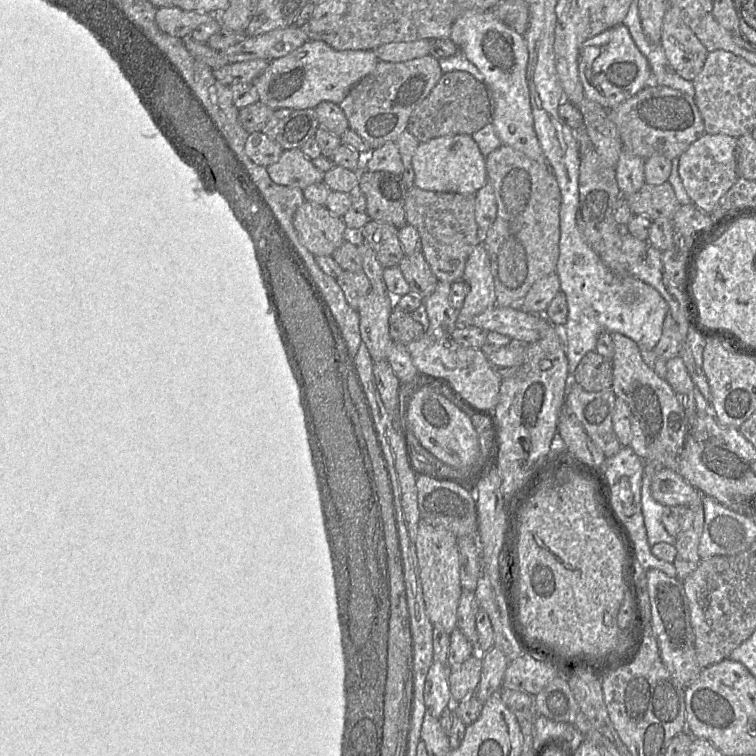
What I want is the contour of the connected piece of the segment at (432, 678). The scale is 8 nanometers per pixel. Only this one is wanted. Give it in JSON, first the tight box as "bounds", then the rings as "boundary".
{"bounds":[424,661,453,718],"boundary":[[[434,661],[431,664],[424,686],[424,703],[427,712],[436,718],[453,705],[449,689],[449,668],[446,663]]]}

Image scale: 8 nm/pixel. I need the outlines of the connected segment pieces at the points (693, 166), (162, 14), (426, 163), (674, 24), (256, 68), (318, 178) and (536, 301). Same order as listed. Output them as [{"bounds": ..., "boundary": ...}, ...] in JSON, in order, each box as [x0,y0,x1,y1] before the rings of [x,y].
[{"bounds":[678,133,739,214],"boundary":[[[704,133],[679,156],[678,173],[692,203],[704,213],[711,214],[720,198],[739,177],[737,138],[726,134]]]},{"bounds":[155,7,220,38],"boundary":[[[159,7],[156,10],[155,21],[162,32],[183,38],[197,26],[218,18],[218,16],[220,14],[186,11],[178,7]]]},{"bounds":[412,134,488,194],"boundary":[[[469,134],[442,136],[421,142],[413,155],[412,166],[414,185],[428,191],[475,194],[488,181],[486,157]]]},{"bounds":[661,5,708,81],"boundary":[[[669,5],[663,18],[661,45],[674,71],[685,80],[693,81],[708,51],[673,5]]]},{"bounds":[213,59,268,84],"boundary":[[[254,59],[243,62],[227,64],[224,67],[213,70],[214,77],[222,84],[253,84],[254,81],[266,70],[268,60]]]},{"bounds":[267,148,325,189],"boundary":[[[300,148],[284,150],[276,162],[267,166],[267,171],[275,183],[300,189],[323,181],[325,173]]]},{"bounds":[517,272,559,314],"boundary":[[[552,272],[536,281],[517,307],[528,313],[544,314],[559,290],[559,277]]]}]

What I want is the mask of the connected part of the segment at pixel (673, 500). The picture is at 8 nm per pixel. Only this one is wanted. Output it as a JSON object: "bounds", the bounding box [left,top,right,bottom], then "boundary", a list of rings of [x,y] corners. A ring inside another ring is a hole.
{"bounds":[651,468,703,506],"boundary":[[[668,468],[655,472],[651,482],[651,493],[663,506],[703,505],[702,493],[676,471]]]}

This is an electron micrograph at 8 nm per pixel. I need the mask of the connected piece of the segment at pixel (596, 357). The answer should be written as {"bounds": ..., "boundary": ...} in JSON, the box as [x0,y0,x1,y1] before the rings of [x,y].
{"bounds":[571,351,613,392],"boundary":[[[595,351],[588,352],[579,362],[571,380],[588,392],[612,389],[613,370],[611,360]]]}

